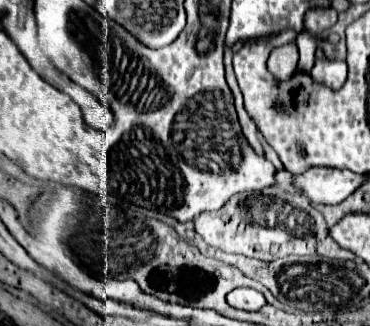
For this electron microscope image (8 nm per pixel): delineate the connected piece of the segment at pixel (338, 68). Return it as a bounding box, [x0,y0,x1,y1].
[310,61,346,89]

